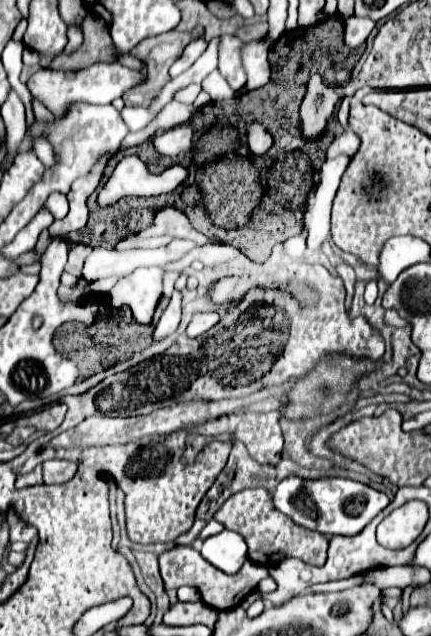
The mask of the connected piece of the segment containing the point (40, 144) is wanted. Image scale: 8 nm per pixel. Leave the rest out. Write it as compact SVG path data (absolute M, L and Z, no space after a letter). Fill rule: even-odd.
M37 139L35 141L35 153L37 153L37 157L45 163L45 165L49 165L49 167L53 167L57 161L53 161L55 159L55 153L53 153L53 149L51 149L51 143L47 141L47 139Z

